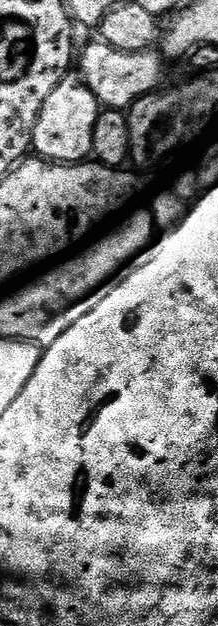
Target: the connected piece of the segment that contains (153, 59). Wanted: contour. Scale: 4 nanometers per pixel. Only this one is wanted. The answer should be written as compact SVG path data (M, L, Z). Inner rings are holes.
M96 42L87 44L79 56L78 75L83 84L93 90L100 105L107 110L126 110L132 101L144 93L158 89L163 76L163 60L155 50L122 52L113 46Z

